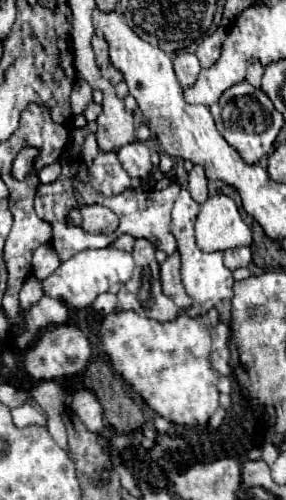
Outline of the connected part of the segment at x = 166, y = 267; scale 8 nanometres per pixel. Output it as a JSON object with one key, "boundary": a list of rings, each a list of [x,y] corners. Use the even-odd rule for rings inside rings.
{"boundary":[[[175,251],[161,263],[161,283],[163,293],[175,301],[179,309],[187,309],[191,305],[191,297],[185,293],[179,277],[179,253]]]}

